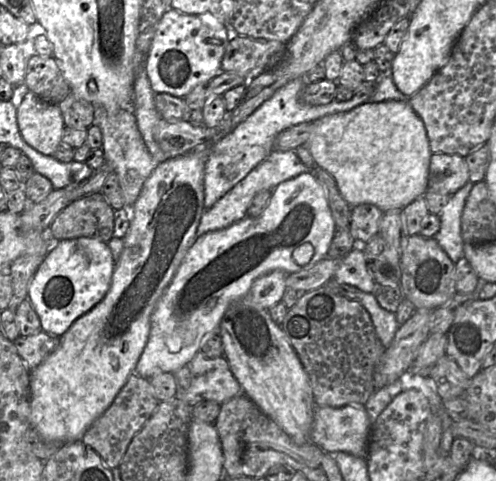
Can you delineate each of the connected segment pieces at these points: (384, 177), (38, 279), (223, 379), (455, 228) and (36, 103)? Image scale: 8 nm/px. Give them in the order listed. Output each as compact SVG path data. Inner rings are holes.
M368 101L350 111L324 116L313 122L312 133L303 146L309 150L316 164L326 170L334 178L341 196L351 207L367 203L377 206L383 212L390 209L403 209L415 199L424 196L427 191L429 165L432 152L429 146L425 125L408 101Z
M78 237L54 243L38 267L28 287L27 298L37 313L41 329L61 337L83 314L98 304L108 292L115 262L108 244L94 237Z
M198 352L187 366L192 375L191 384L188 389L180 390L176 397L190 407L204 401L223 404L243 393L224 356L210 358Z
M468 181L450 196L446 206L438 214L440 229L433 236L453 263L463 257L464 241L461 234L461 218L466 200L475 183Z
M25 83L14 89L11 102L16 107L17 125L23 139L42 154L53 156L58 144L62 142L61 135L65 126L58 103L42 99L30 91Z

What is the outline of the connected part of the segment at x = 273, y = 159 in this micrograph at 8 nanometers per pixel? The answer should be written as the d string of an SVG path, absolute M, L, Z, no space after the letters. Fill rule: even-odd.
M273 149L245 178L221 197L211 208L203 212L197 228L197 237L207 232L227 228L245 218L247 216L247 210L257 193L264 190L272 191L281 182L311 171L312 170L299 159L295 151L279 151Z

